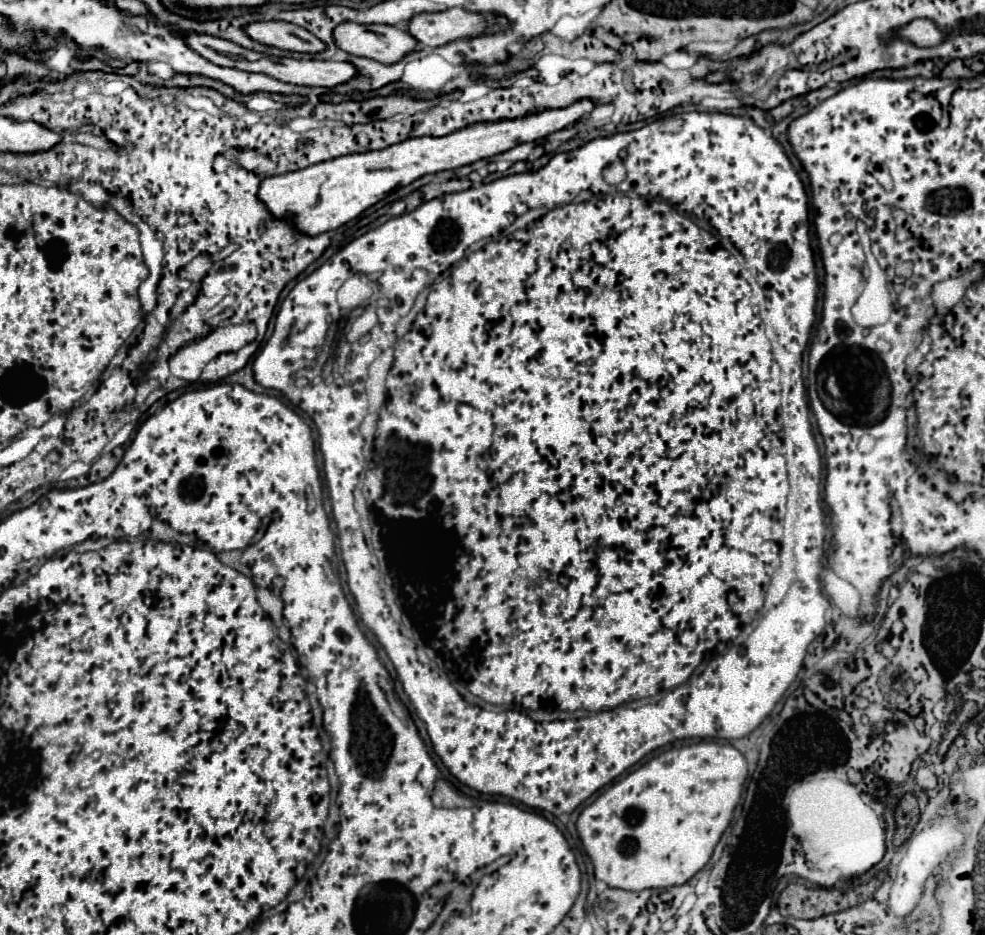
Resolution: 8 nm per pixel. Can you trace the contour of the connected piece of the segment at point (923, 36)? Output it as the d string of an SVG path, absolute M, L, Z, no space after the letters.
M919 18L899 30L899 36L917 44L917 46L937 46L945 40L945 32L941 32L931 20Z

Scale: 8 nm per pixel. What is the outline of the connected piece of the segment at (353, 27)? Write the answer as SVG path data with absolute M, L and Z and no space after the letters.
M343 22L335 28L335 42L341 50L345 50L353 56L371 58L371 60L377 60L381 64L395 64L417 48L417 40L405 28L383 26L383 24L363 26L363 24L355 24L355 22Z

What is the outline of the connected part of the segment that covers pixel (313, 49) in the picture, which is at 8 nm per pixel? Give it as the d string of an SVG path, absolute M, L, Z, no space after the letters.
M253 22L247 26L247 34L261 44L275 46L289 52L317 54L325 50L325 44L317 36L289 22Z

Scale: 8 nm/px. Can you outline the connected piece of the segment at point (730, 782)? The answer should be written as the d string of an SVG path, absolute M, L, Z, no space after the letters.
M707 740L671 748L633 770L579 814L577 832L593 860L595 878L621 890L689 882L711 860L741 798L745 778L745 756L731 744Z

